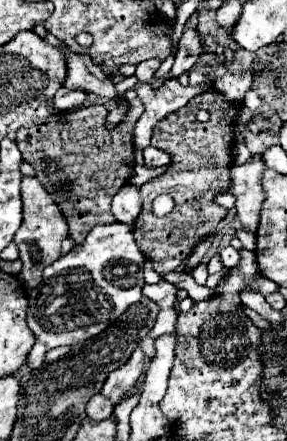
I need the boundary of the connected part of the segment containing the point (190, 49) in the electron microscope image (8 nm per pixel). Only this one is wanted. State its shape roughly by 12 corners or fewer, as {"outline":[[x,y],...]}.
{"outline":[[186,27],[172,71],[152,87],[184,75],[202,55],[198,27]]}

